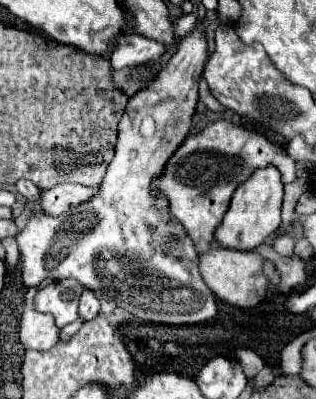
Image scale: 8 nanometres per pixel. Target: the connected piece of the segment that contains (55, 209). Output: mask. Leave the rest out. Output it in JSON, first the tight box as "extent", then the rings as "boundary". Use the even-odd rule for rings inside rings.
{"extent":[42,185,98,215],"boundary":[[[56,185],[42,195],[42,207],[48,215],[62,215],[70,207],[88,201],[98,195],[98,187],[82,187],[82,185]]]}

